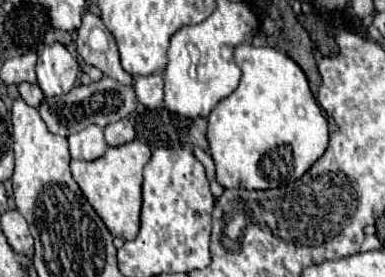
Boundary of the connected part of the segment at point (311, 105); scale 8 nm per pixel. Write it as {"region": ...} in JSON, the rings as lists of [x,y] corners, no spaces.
{"region":[[[238,45],[234,49],[234,61],[242,69],[240,85],[230,97],[220,101],[208,117],[206,137],[210,143],[212,159],[216,163],[218,183],[224,189],[238,187],[242,183],[242,169],[246,169],[250,163],[260,163],[264,153],[270,153],[270,151],[278,151],[278,163],[294,163],[294,179],[300,179],[328,147],[328,121],[310,93],[306,75],[296,65],[296,61],[292,61],[286,53],[274,47]]]}

